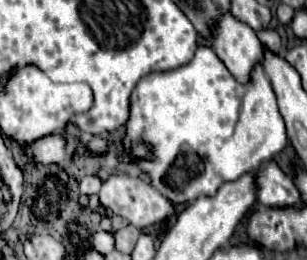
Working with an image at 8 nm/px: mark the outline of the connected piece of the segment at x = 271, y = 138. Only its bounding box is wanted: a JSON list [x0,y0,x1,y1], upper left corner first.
[125,45,287,205]

